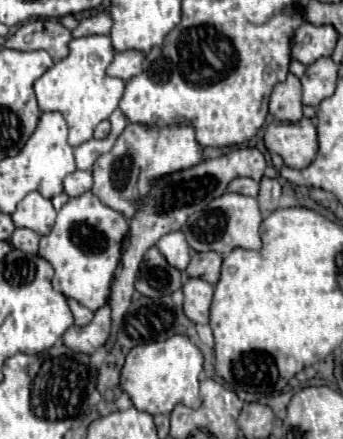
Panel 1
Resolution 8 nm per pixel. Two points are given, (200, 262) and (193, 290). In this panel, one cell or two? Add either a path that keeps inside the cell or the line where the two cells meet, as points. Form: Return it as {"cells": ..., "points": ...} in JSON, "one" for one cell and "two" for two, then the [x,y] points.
{"cells":"two","points":[[187,278],[204,279],[205,281],[208,281],[209,283],[211,283],[211,285],[214,286]]}

